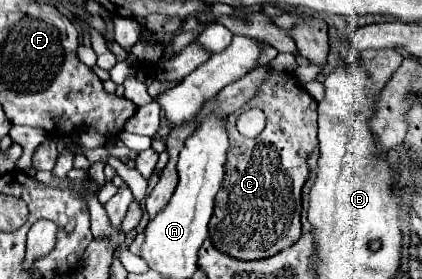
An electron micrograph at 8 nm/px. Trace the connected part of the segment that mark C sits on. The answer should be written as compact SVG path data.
M271 72L269 78L259 86L259 94L243 106L243 110L261 108L267 116L265 130L257 138L245 138L237 132L235 120L241 112L233 112L227 116L227 132L229 132L229 154L225 162L225 176L219 194L215 196L215 212L209 222L209 236L213 246L231 256L243 260L261 260L271 258L295 244L301 236L301 188L309 178L307 158L317 148L317 102L307 94L307 90L299 84L295 74L291 72Z

